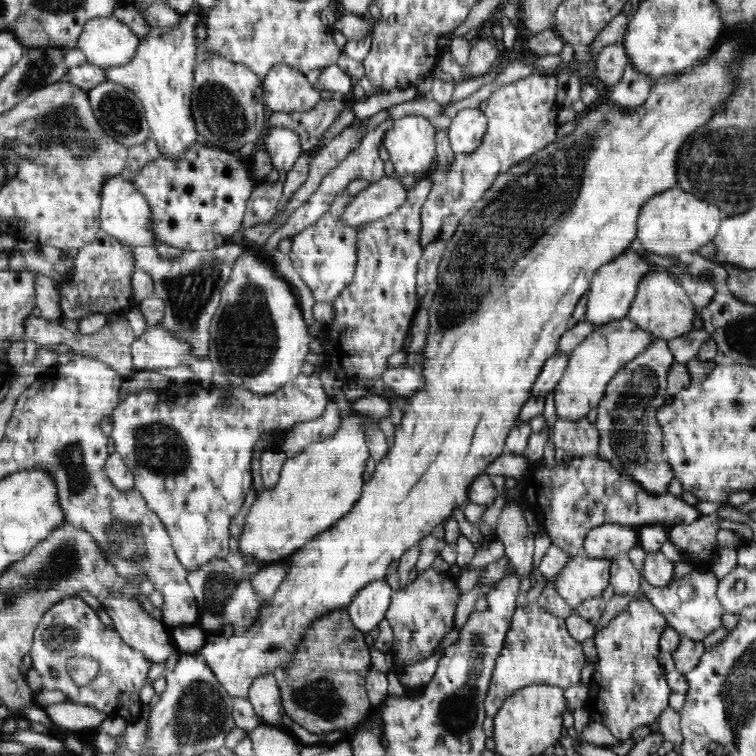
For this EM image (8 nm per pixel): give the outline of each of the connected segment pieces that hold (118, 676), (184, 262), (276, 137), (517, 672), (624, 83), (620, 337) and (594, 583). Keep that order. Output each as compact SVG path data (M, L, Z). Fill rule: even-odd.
M80 597L62 599L42 615L31 647L32 668L41 676L46 690L60 690L72 703L93 706L100 712L122 717L127 724L140 717L143 704L140 690L146 684L153 663L128 646L114 629L108 629L96 611ZM75 656L93 658L99 663L96 676L85 686L77 686L68 675L66 665Z
M155 243L152 246L136 246L136 248L132 246L132 253L134 253L134 266L147 270L154 283L154 293L164 301L164 318L160 320L159 325L162 325L166 330L174 331L179 338L183 339L183 342L190 342L196 350L198 358L206 358L209 350L209 328L220 304L221 290L227 283L231 268L218 259L212 251L185 250L181 256L166 260L158 256Z
M283 126L267 129L257 142L257 147L261 144L270 155L272 166L278 173L280 170L286 173L292 170L294 162L301 154L299 134Z
M536 601L516 608L503 648L500 658L496 660L496 670L492 672L491 684L483 704L487 714L483 720L483 731L488 740L493 738L493 716L516 690L537 683L547 683L564 689L569 686L580 686L580 676L587 664L582 643L570 636L565 620L550 614Z
M627 68L622 79L612 86L612 94L607 99L620 106L623 112L632 114L634 110L638 110L648 100L652 86L652 79L646 74Z
M628 318L597 326L592 334L589 334L569 354L564 374L557 382L554 391L554 406L557 416L572 422L587 416L590 410L594 410L599 405L607 389L607 384L620 368L640 356L643 350L647 349L647 346L656 339L658 338L655 338L655 334L640 329Z
M579 553L557 574L556 593L576 610L586 600L597 598L611 586L612 559L594 559Z

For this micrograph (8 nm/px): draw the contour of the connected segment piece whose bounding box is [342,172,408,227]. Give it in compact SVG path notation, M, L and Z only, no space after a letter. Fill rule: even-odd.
M394 172L391 177L386 176L358 192L355 201L343 210L343 222L360 227L392 214L407 201L408 191L402 186L406 181L407 178L400 178L400 175Z

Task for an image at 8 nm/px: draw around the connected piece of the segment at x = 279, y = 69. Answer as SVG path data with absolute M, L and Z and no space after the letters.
M283 63L276 64L262 82L268 113L309 112L321 100L318 88L300 70Z

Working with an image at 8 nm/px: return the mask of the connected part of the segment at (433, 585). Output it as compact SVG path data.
M432 567L414 573L413 579L404 588L392 592L385 618L393 630L392 650L402 665L394 672L433 656L442 638L454 629L454 614L460 598L456 580L448 573L436 572Z

